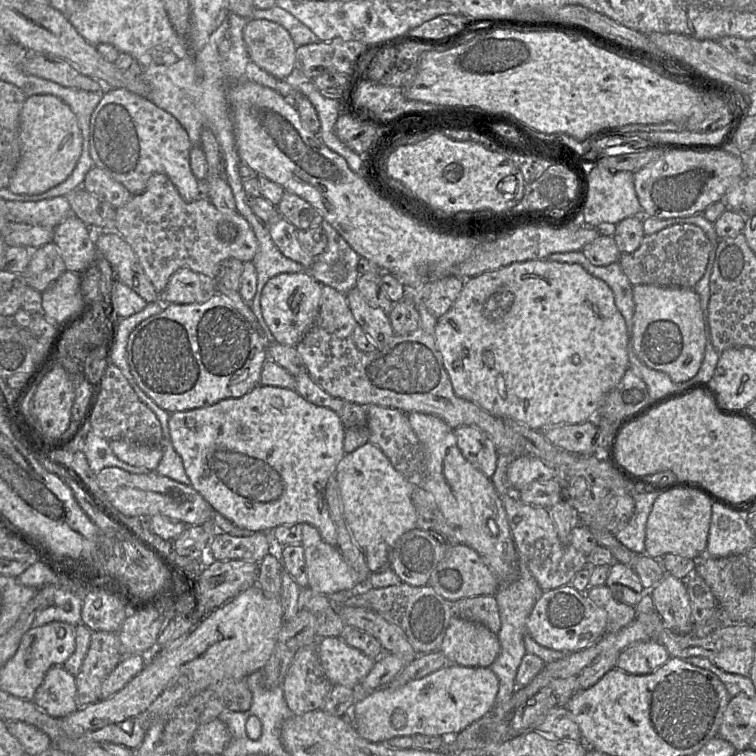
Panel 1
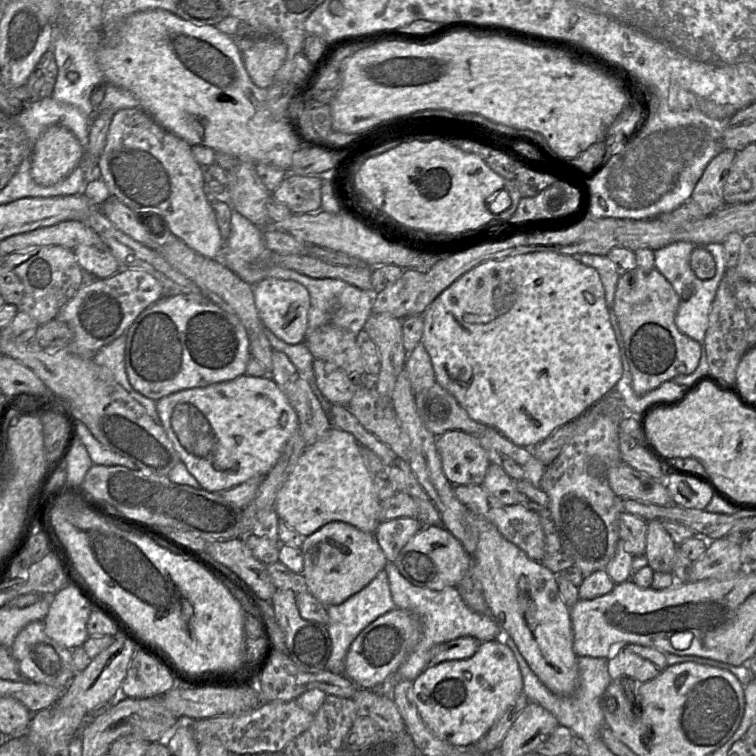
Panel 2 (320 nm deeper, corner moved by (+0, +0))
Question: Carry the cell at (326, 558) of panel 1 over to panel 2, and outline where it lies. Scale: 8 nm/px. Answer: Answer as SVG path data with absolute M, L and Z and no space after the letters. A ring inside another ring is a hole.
M331 427L321 439L307 446L301 454L287 480L277 492L274 510L281 521L306 537L333 521L345 522L361 531L375 533L381 523L380 504L381 501L361 454L361 444L351 433Z

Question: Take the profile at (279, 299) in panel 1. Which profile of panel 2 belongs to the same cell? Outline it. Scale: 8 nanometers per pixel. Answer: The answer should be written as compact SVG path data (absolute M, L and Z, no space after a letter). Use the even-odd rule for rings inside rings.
M268 278L253 287L254 301L265 328L287 344L304 342L308 327L310 295L308 290L293 280Z

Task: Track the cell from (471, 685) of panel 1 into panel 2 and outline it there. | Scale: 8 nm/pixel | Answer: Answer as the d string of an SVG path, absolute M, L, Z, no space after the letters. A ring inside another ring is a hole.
M495 640L481 642L475 654L468 659L445 661L437 665L429 666L413 681L414 702L416 704L419 715L421 716L427 728L436 737L442 740L446 740L452 745L460 748L472 748L477 742L479 742L479 740L484 738L484 736L491 730L491 728L495 725L498 719L522 693L523 679L513 652L506 644L501 644Z

